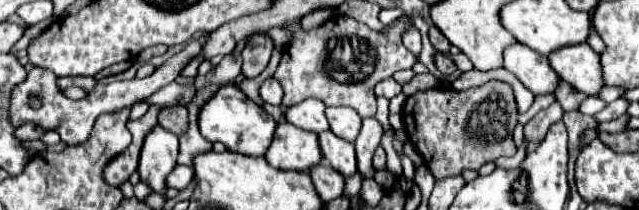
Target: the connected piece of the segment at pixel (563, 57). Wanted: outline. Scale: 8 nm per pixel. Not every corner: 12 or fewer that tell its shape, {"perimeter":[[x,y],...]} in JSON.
{"perimeter":[[585,42],[553,50],[549,64],[587,96],[603,88],[599,54]]}

